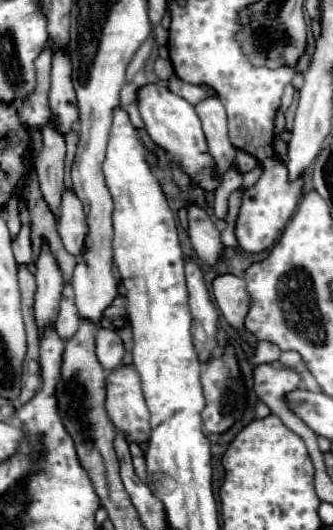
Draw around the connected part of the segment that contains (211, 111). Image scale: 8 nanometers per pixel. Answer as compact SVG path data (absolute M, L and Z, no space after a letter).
M202 100L196 104L196 114L200 116L210 154L218 166L218 172L224 174L236 158L238 148L230 142L228 136L228 116L220 100Z

